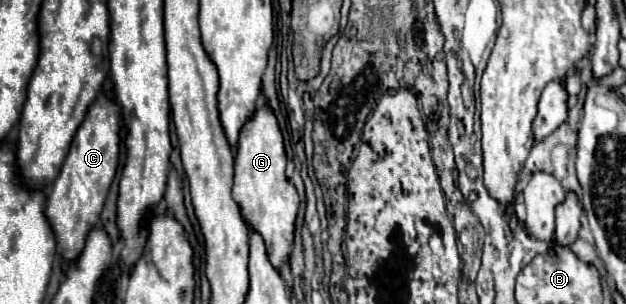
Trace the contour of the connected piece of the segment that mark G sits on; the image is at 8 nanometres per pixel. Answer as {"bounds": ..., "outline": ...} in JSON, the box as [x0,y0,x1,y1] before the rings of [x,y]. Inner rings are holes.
{"bounds":[233,104,299,268],"outline":[[[257,104],[255,112],[245,122],[239,134],[239,144],[235,150],[233,198],[239,202],[241,214],[247,224],[263,236],[269,260],[275,268],[281,268],[291,254],[295,218],[299,208],[297,190],[285,176],[285,164],[287,156],[277,116],[267,104]]]}

